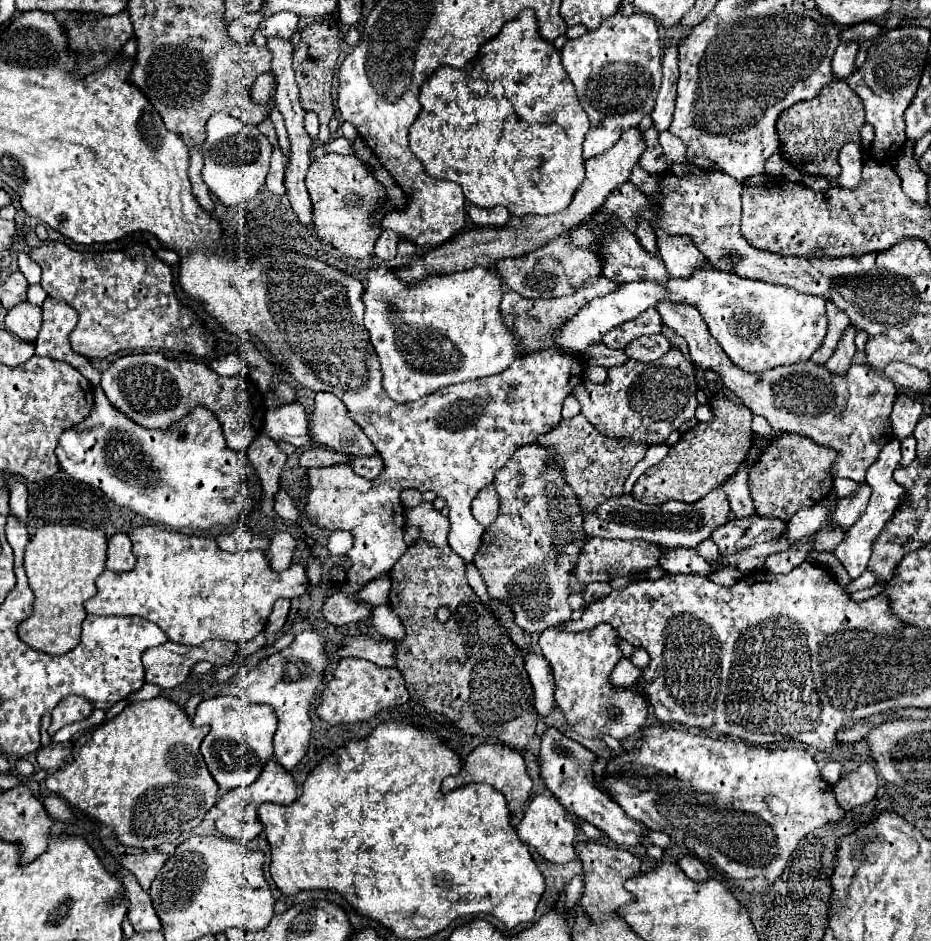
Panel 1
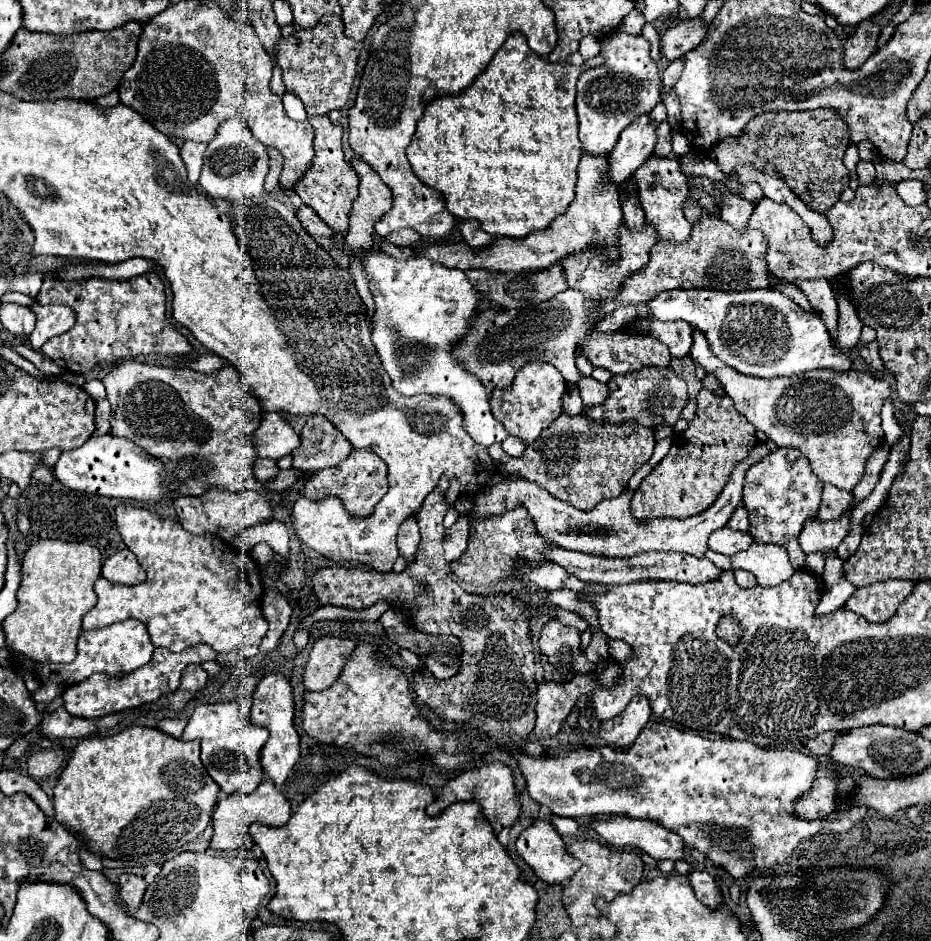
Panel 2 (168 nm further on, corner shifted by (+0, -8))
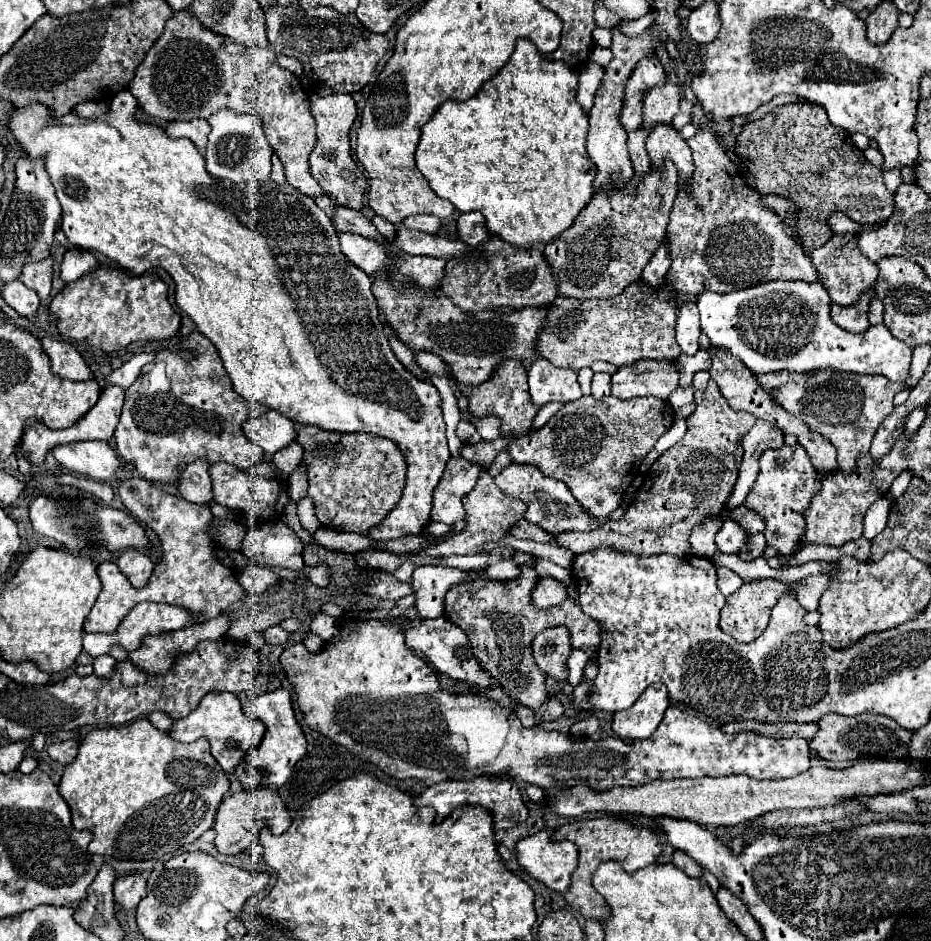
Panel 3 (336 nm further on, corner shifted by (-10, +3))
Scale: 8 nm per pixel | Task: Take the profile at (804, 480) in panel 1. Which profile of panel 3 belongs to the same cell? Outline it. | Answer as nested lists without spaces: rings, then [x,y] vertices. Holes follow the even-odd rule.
[[[782,446],[778,450],[766,450],[760,458],[760,474],[752,484],[744,506],[766,518],[766,544],[780,550],[782,556],[790,556],[798,546],[804,532],[804,510],[808,508],[812,496],[820,490],[820,474],[810,462],[804,448]]]

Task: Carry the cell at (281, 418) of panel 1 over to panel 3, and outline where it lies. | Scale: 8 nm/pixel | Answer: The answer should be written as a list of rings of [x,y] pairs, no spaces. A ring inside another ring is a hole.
[[[268,410],[266,414],[244,422],[244,432],[268,454],[274,454],[296,440],[294,422],[276,410]]]

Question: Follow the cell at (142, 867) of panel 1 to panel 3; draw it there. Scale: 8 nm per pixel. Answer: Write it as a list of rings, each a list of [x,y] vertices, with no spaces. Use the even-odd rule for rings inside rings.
[[[130,874],[114,882],[114,904],[124,912],[136,910],[138,902],[146,896],[146,878],[142,874]]]

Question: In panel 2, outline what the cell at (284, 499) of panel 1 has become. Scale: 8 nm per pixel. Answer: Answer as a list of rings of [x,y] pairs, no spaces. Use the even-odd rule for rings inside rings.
[[[124,361],[102,381],[111,405],[112,435],[126,437],[144,447],[150,455],[160,457],[168,473],[176,459],[182,457],[200,457],[212,467],[206,475],[196,475],[186,485],[180,485],[180,495],[198,497],[212,487],[232,493],[248,489],[266,495],[272,507],[282,503],[280,493],[266,489],[252,473],[252,463],[256,459],[252,431],[256,431],[262,421],[262,407],[244,387],[236,367],[226,365],[216,375],[204,375],[188,367],[168,369]]]

